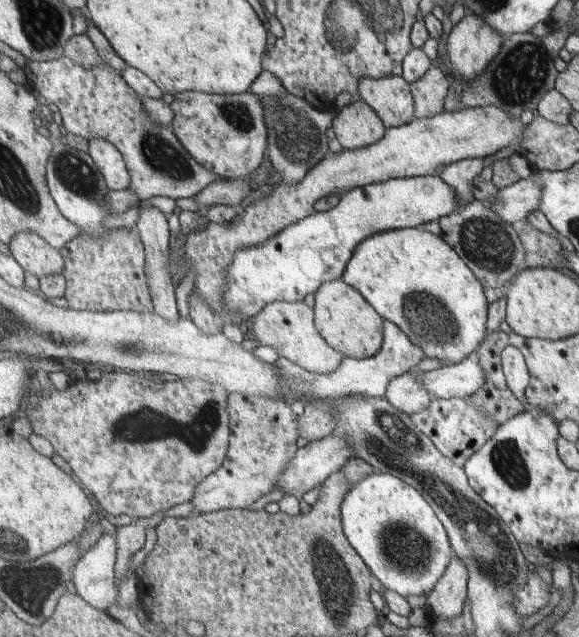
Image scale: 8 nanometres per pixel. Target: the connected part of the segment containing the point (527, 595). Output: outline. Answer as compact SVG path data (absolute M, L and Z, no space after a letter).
M533 570L528 573L528 581L514 595L514 605L516 605L516 611L520 613L520 617L530 617L530 615L542 611L550 603L554 589L553 585L542 581L538 573Z

